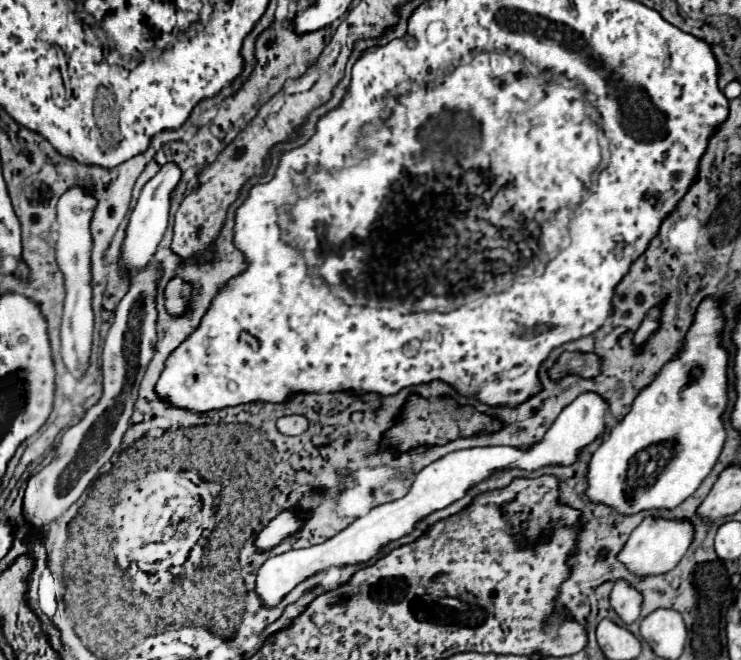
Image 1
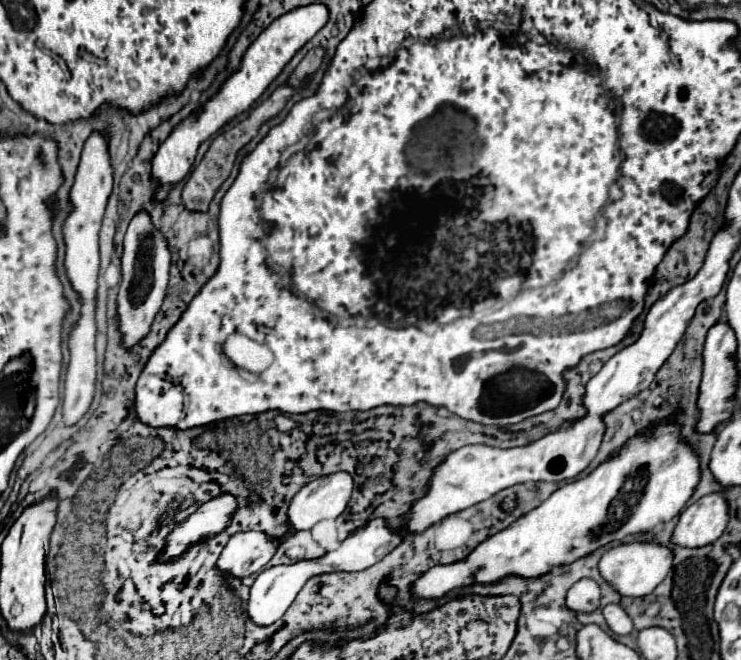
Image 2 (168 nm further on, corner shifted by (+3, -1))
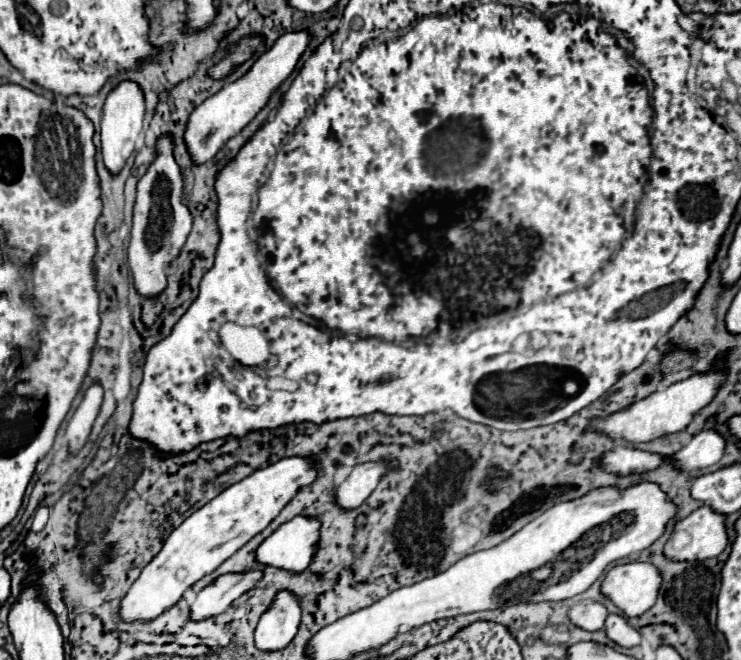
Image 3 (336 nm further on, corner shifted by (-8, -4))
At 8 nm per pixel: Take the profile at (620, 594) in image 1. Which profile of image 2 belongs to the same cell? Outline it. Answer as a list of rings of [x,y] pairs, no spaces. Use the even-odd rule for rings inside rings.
[[[611,603],[611,605],[603,607],[603,615],[605,615],[607,625],[611,627],[613,633],[617,633],[617,635],[627,635],[627,633],[631,633],[631,629],[633,629],[631,617],[629,617],[619,605]]]

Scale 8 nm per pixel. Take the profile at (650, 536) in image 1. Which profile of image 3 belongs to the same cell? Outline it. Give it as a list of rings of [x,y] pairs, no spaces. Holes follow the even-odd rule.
[[[632,562],[614,566],[602,580],[600,592],[626,616],[642,616],[654,606],[662,586],[660,572],[648,562]]]

